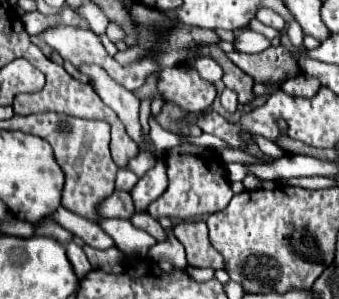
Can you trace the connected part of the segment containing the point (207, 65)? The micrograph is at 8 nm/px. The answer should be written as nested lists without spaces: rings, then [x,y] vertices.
[[[201,56],[199,60],[195,60],[195,70],[199,72],[199,76],[203,76],[207,82],[217,82],[223,76],[223,70],[219,68],[219,64],[215,60],[211,60],[209,56]]]

